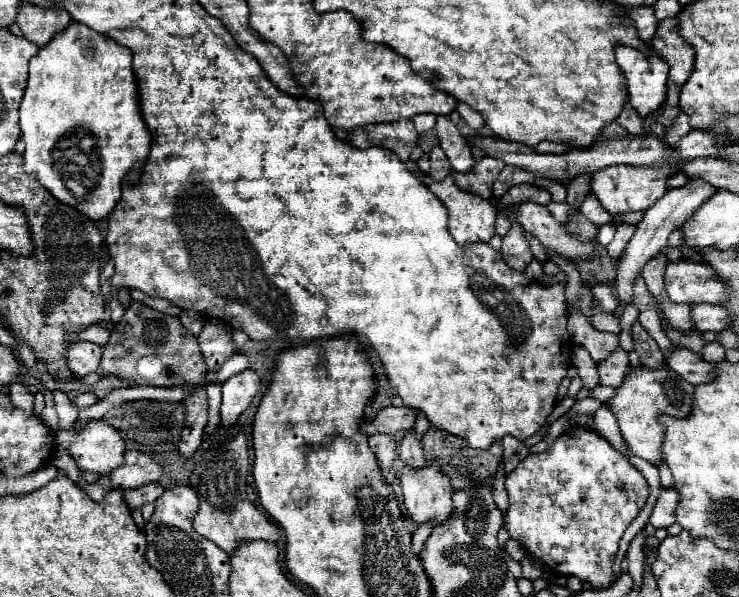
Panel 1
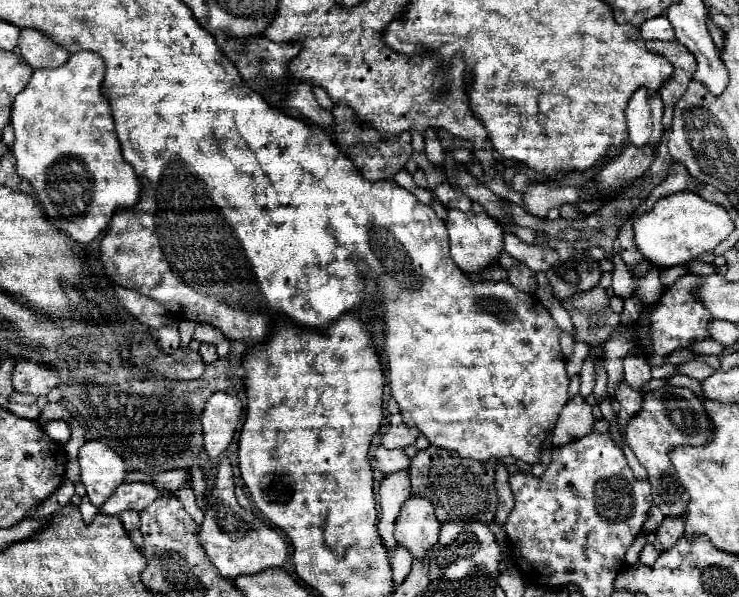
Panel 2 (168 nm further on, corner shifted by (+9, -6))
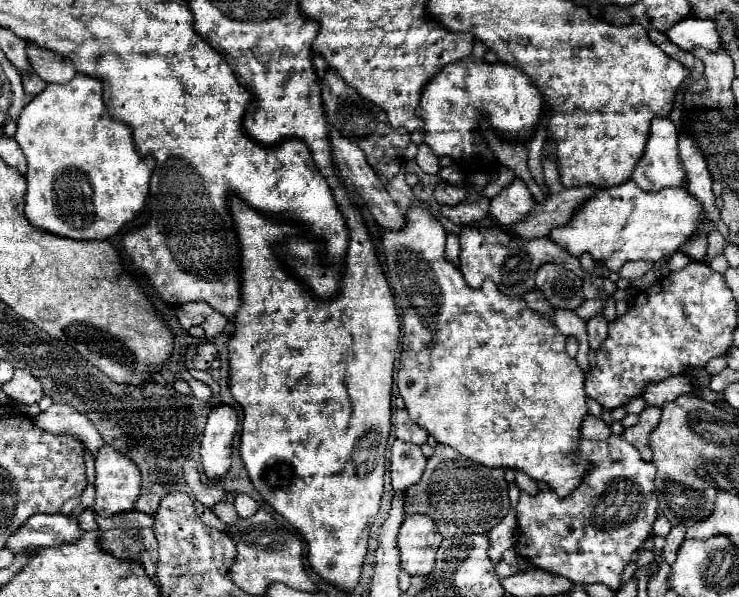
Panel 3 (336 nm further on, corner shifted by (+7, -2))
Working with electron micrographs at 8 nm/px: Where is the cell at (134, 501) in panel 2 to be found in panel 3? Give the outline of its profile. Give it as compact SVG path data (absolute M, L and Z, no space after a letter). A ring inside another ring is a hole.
M143 492L137 500L135 500L135 508L147 514L153 514L159 506L159 496L155 496L153 492Z

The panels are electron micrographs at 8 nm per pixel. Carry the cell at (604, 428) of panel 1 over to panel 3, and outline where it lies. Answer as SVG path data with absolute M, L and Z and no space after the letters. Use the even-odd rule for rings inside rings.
M593 316L587 322L587 334L589 334L591 352L597 352L603 346L603 340L607 338L607 320L603 316Z

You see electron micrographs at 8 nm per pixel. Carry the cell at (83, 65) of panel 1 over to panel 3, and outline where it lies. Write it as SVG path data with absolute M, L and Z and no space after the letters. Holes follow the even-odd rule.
M77 74L69 84L47 84L47 88L23 108L17 120L15 140L27 158L25 216L33 226L67 234L67 238L75 240L107 240L145 208L155 162L143 160L133 146L131 128L107 114L99 78Z

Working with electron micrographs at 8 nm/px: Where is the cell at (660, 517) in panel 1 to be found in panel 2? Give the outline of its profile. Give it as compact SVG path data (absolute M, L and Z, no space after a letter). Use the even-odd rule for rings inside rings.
M665 518L661 528L657 530L657 542L661 544L661 552L665 552L667 548L673 548L675 542L679 542L679 538L683 538L683 530L685 524L679 518Z

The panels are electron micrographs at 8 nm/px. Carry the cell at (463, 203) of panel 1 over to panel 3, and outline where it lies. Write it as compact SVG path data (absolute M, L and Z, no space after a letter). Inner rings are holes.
M463 226L461 234L461 264L459 270L465 278L465 282L471 288L481 286L487 278L491 278L499 290L503 294L509 296L523 296L527 290L531 290L535 286L535 270L543 264L543 262L557 262L563 264L567 270L579 274L579 278L583 278L579 260L573 258L567 250L559 248L559 244L555 244L551 238L535 238L535 240L523 240L523 238L515 238L511 236L507 230L499 228L499 226Z

